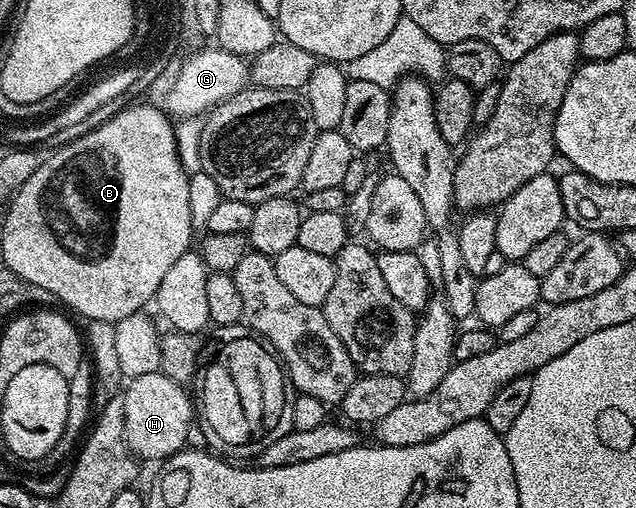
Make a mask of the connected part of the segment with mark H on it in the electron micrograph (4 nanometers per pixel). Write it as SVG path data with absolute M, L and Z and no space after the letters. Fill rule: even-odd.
M160 371L133 377L126 382L122 394L124 431L127 446L136 458L163 463L188 444L187 436L191 433L191 401L185 390L187 389L182 384L167 378Z

